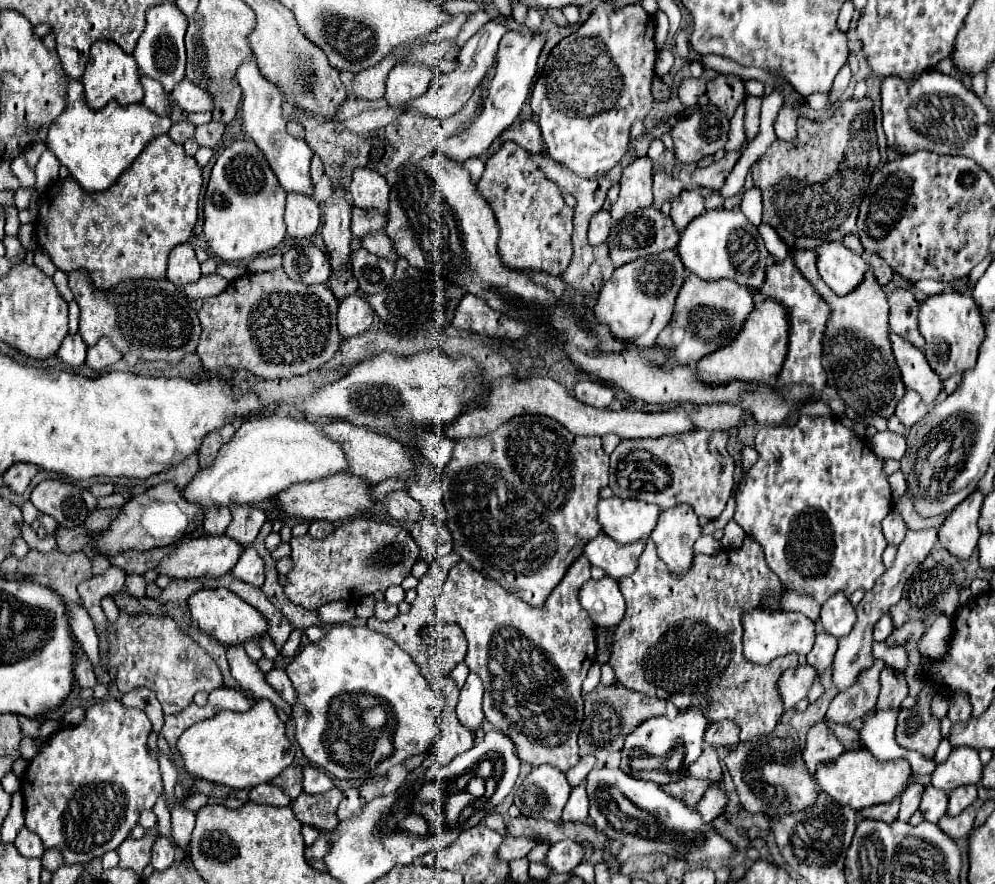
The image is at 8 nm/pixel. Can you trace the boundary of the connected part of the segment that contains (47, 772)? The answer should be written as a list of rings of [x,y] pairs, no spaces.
[[[109,699],[109,701],[99,701],[95,705],[91,705],[85,713],[85,719],[79,723],[79,725],[69,725],[69,727],[63,727],[59,729],[55,735],[51,735],[43,747],[39,749],[39,753],[33,757],[33,761],[29,763],[29,769],[27,773],[23,775],[23,781],[21,781],[21,793],[25,797],[25,827],[29,827],[33,833],[37,833],[45,845],[45,849],[51,849],[51,847],[57,847],[63,857],[65,857],[65,863],[91,863],[93,859],[101,857],[103,853],[107,851],[113,851],[117,849],[123,839],[129,835],[129,831],[137,825],[139,821],[139,813],[145,811],[145,809],[153,809],[153,805],[157,803],[157,797],[163,793],[163,783],[161,783],[161,771],[159,771],[159,763],[157,763],[157,757],[149,751],[147,747],[147,737],[151,733],[151,721],[149,717],[141,711],[141,709],[129,709],[125,707],[121,701],[115,701],[115,699]]]

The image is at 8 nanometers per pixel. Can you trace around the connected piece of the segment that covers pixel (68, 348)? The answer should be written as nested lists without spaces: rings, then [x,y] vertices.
[[[79,333],[75,335],[67,335],[63,345],[59,347],[57,355],[63,359],[63,363],[67,363],[69,367],[79,367],[85,363],[85,353],[87,353],[87,345],[83,341],[83,337]]]

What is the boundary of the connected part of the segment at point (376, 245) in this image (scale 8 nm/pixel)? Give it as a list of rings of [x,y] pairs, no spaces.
[[[375,231],[375,233],[367,233],[363,239],[363,247],[377,255],[377,257],[391,257],[393,255],[393,241],[387,237],[385,231]]]

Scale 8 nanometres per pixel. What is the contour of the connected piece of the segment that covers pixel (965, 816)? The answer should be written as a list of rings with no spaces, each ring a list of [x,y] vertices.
[[[979,799],[975,801],[975,805],[967,807],[967,811],[963,811],[961,815],[957,817],[949,817],[945,815],[941,821],[939,821],[939,827],[953,839],[959,839],[959,837],[967,837],[971,833],[971,827],[973,827],[973,821],[975,821],[975,815],[979,811]]]

